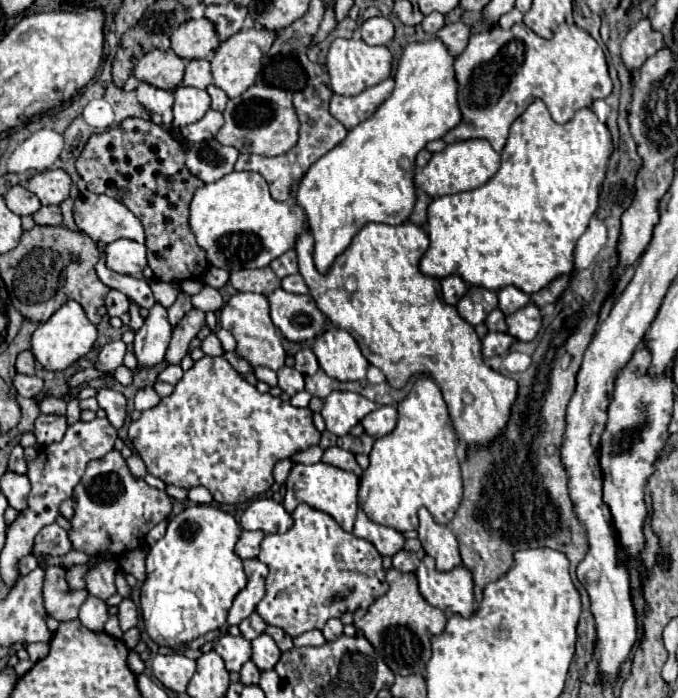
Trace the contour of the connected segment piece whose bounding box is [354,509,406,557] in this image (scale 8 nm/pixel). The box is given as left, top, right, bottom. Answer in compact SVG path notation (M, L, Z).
M362 509L358 511L358 519L356 519L356 525L354 525L354 535L370 541L382 557L396 555L404 547L404 541L406 541L400 531L368 521L368 517L362 513Z

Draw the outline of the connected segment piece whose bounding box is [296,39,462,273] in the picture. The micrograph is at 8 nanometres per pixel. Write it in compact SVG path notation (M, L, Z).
M430 39L422 43L410 43L398 63L396 69L396 87L392 95L378 107L378 111L348 131L346 139L338 143L334 149L330 149L326 155L322 155L302 177L298 191L296 191L296 203L306 211L310 221L310 231L314 237L314 265L320 273L328 273L336 257L352 243L354 235L366 225L366 223L386 223L386 225L402 225L410 219L414 201L416 201L416 189L412 183L414 177L414 159L420 149L426 147L428 141L442 139L450 129L454 129L460 123L460 109L456 101L456 79L452 69L454 57L446 51L442 41Z

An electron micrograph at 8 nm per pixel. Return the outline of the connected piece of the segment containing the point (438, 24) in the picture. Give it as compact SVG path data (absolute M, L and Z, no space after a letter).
M430 13L424 17L424 21L420 25L426 33L436 33L438 29L444 27L444 15L442 13Z

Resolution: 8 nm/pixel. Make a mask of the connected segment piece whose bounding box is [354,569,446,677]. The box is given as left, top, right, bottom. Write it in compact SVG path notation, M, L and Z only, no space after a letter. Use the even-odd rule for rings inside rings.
M390 569L386 573L390 585L388 593L382 595L372 607L358 609L354 613L354 627L358 635L364 635L380 653L382 661L396 675L424 675L426 663L430 661L430 641L434 635L442 635L446 629L446 615L428 605L418 591L416 575Z

